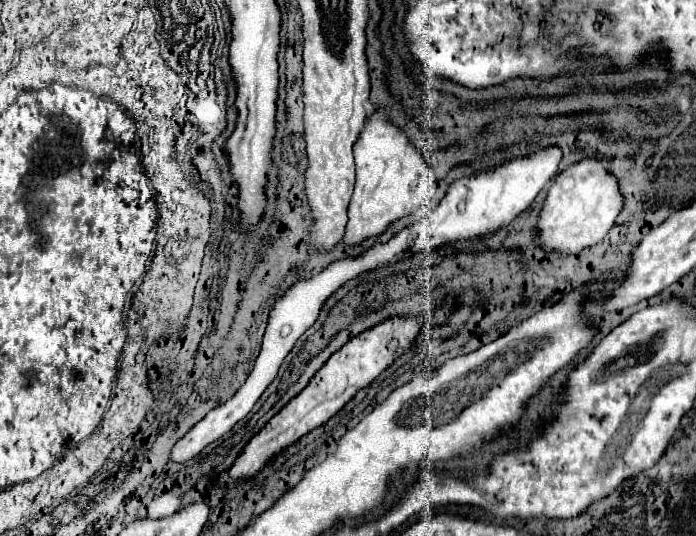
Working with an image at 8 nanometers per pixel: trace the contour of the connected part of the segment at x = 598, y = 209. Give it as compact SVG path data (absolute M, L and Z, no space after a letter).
M583 158L565 168L549 188L547 200L537 222L539 246L545 250L561 250L565 254L577 254L601 242L615 226L617 216L625 206L625 196L615 174L603 168L599 158Z

